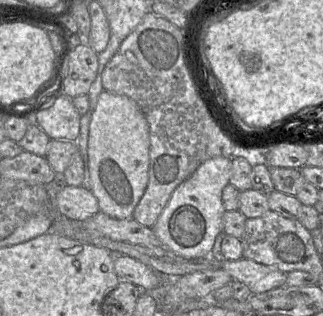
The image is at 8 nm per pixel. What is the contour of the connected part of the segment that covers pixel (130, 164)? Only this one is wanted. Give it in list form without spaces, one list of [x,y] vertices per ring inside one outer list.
[[[103,90],[92,114],[88,134],[91,192],[97,199],[100,212],[115,219],[132,218],[148,184],[149,148],[149,126],[137,104],[127,96]]]

